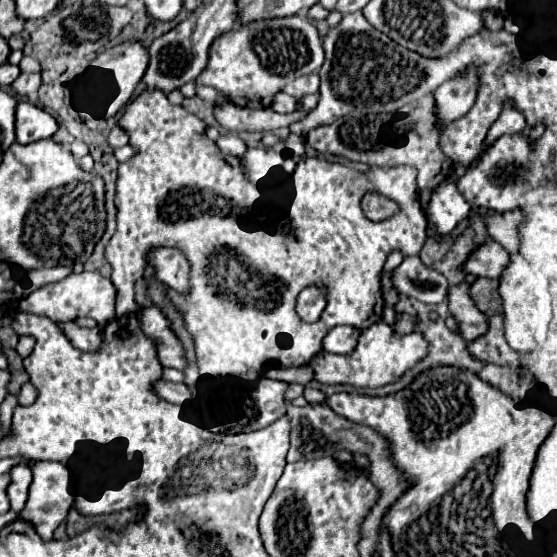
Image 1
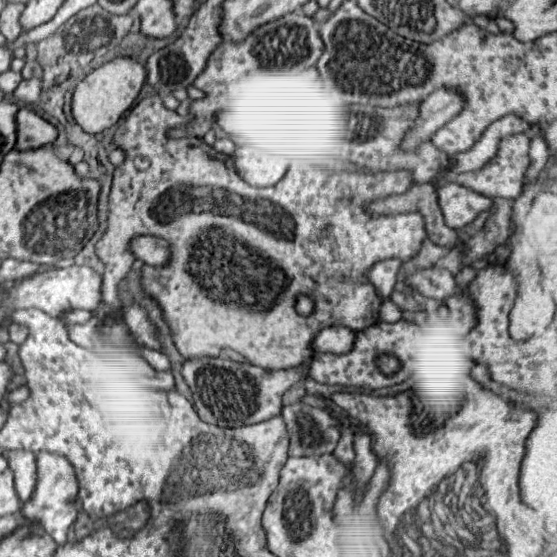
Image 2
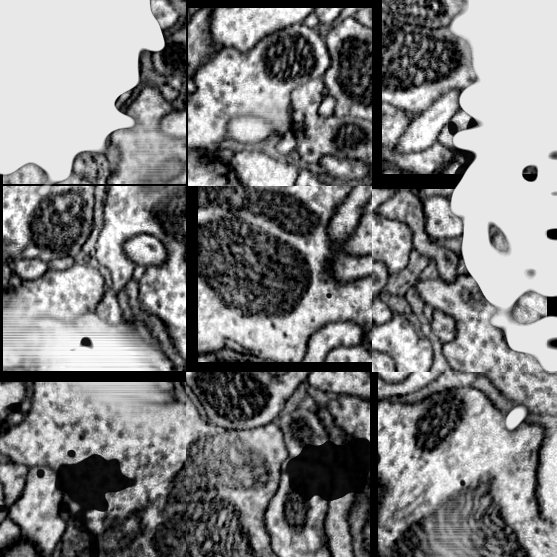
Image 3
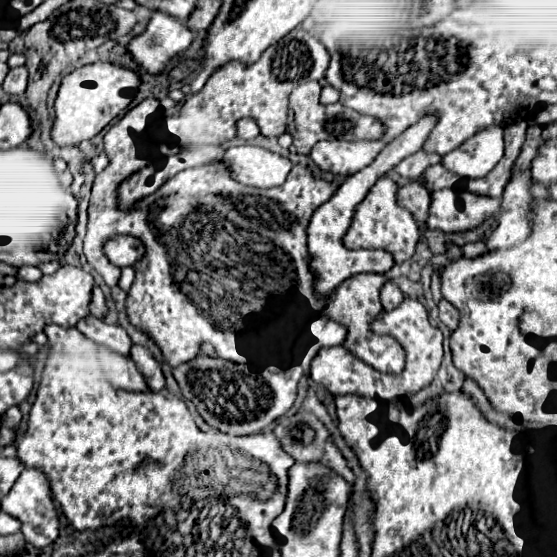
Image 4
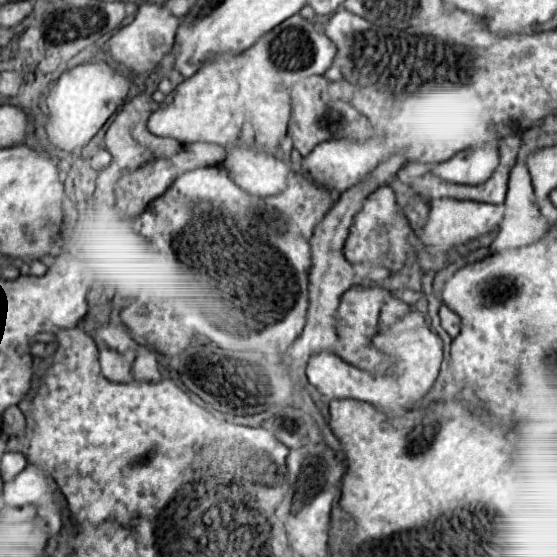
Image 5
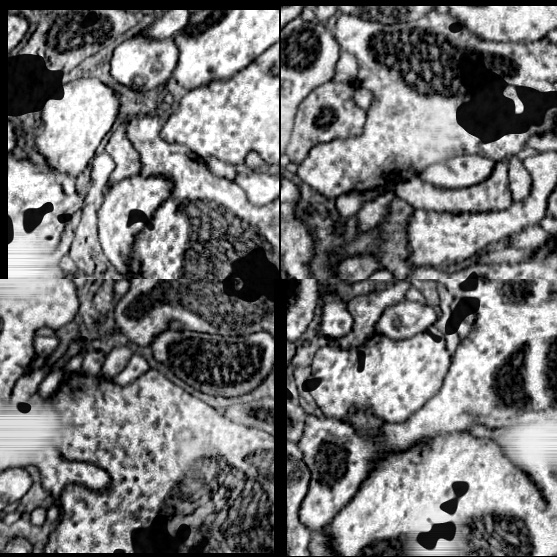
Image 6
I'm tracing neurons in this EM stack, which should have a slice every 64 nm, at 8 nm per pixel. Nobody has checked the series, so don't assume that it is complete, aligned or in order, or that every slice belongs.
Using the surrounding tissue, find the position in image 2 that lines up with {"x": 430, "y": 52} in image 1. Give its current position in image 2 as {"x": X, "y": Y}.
{"x": 425, "y": 47}

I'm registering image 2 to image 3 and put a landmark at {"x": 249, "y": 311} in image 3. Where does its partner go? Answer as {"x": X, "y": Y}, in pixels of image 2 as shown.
{"x": 229, "y": 310}

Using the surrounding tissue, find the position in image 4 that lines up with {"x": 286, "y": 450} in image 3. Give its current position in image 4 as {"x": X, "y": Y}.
{"x": 291, "y": 460}

